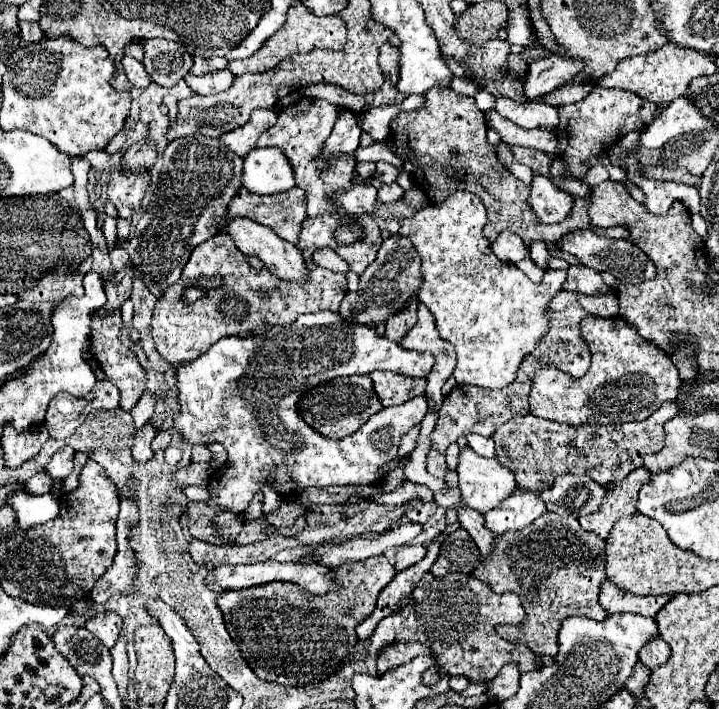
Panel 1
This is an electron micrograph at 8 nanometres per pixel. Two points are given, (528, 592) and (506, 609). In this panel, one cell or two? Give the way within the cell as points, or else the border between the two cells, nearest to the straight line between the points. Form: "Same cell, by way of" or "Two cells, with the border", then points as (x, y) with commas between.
Two cells, with the border (490, 587), (498, 594), (516, 593), (526, 613), (525, 620), (518, 625), (500, 624), (496, 626), (495, 631), (499, 636)

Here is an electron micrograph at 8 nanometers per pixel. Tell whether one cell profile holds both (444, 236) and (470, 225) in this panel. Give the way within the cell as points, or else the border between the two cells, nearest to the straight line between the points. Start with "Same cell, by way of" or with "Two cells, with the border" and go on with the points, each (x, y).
Same cell, by way of (468, 225)

